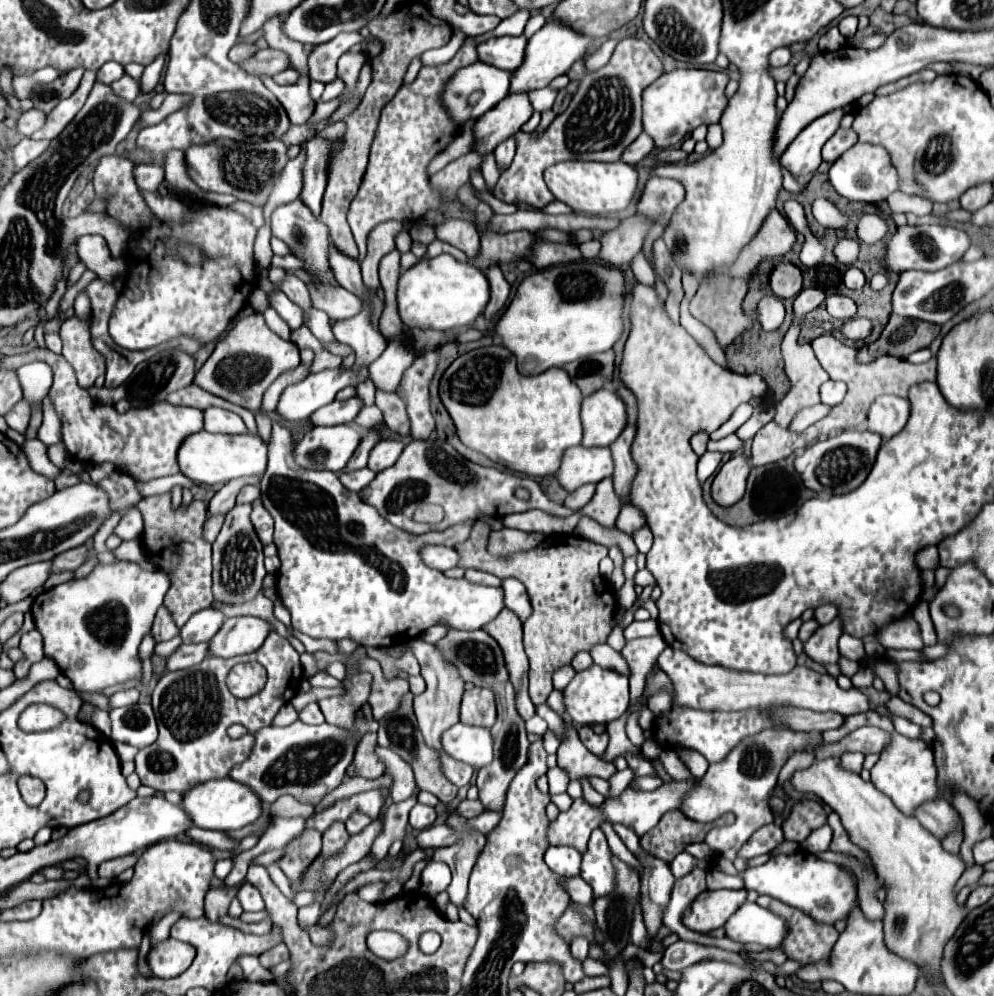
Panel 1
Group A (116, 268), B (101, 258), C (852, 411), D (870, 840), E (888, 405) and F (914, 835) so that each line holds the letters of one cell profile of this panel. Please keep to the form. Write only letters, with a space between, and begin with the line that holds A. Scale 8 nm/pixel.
A B
C
D F
E

